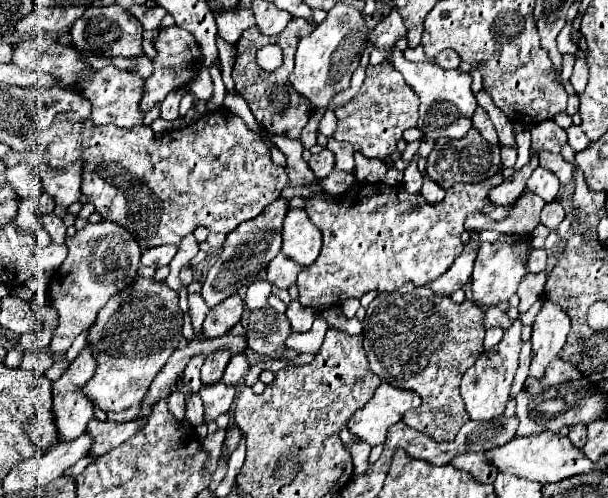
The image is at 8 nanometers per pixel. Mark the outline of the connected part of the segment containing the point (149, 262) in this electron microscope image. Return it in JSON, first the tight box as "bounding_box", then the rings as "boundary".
{"bounding_box":[141,246,177,268],"boundary":[[[159,246],[159,248],[149,248],[143,252],[141,256],[141,264],[143,266],[155,266],[155,268],[161,268],[161,266],[167,266],[173,256],[177,252],[177,246]]]}

